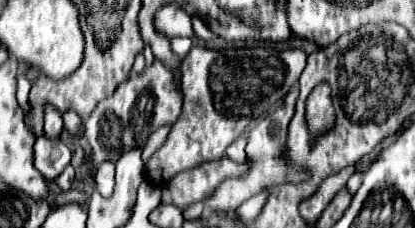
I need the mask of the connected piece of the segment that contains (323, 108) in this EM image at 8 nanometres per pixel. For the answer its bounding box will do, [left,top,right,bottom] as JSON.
[306,83,336,141]

